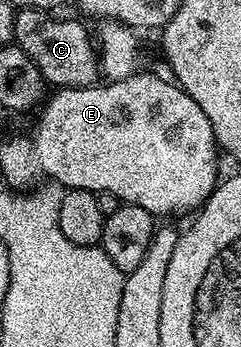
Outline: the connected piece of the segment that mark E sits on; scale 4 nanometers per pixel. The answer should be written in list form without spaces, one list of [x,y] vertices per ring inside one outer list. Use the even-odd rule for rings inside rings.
[[[139,70],[133,76],[123,80],[111,80],[102,82],[99,88],[86,88],[90,86],[75,86],[73,88],[58,88],[54,93],[41,105],[38,116],[38,129],[34,132],[34,156],[38,159],[38,164],[42,167],[43,177],[49,178],[53,183],[62,185],[63,189],[83,188],[89,192],[96,193],[100,190],[109,190],[111,194],[116,194],[123,204],[135,204],[144,210],[148,210],[155,218],[162,218],[169,212],[190,212],[202,207],[208,197],[212,195],[215,188],[220,183],[218,176],[218,156],[220,149],[218,143],[214,140],[214,131],[212,122],[204,118],[204,110],[192,102],[192,98],[183,88],[178,87],[173,79],[165,80],[162,76],[157,76],[154,72]]]

